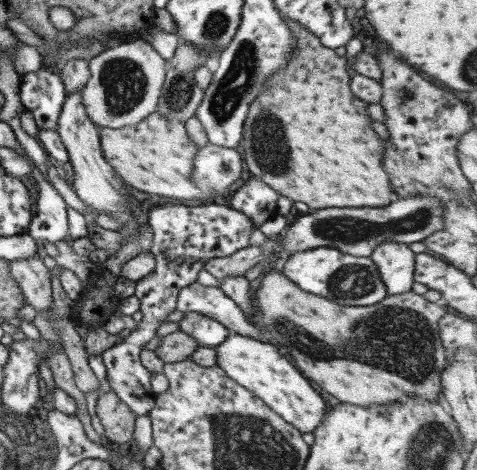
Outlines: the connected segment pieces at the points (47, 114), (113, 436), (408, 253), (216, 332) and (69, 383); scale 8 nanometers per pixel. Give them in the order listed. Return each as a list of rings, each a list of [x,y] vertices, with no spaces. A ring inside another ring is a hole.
[[[42,66],[37,72],[21,76],[21,102],[32,112],[38,129],[57,130],[58,117],[67,96],[62,78]]]
[[[109,391],[99,396],[95,406],[108,440],[126,444],[133,439],[135,415],[130,407]]]
[[[384,241],[374,248],[370,257],[378,267],[380,278],[383,280],[389,295],[402,295],[412,289],[415,284],[413,277],[415,254],[410,249],[409,244]]]
[[[187,312],[179,320],[179,330],[189,334],[199,346],[222,344],[232,334],[227,326],[199,312]]]
[[[57,350],[48,357],[49,368],[53,372],[53,378],[55,380],[56,387],[65,390],[76,401],[78,410],[76,410],[76,417],[82,423],[84,432],[88,436],[88,439],[94,443],[100,444],[101,436],[96,433],[91,423],[91,416],[87,409],[87,402],[85,395],[76,387],[74,383],[74,373],[72,372],[72,366],[68,357],[63,350]]]

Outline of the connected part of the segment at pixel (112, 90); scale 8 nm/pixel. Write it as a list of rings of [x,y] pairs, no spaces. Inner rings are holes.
[[[144,40],[119,42],[94,56],[89,63],[91,76],[81,91],[89,119],[98,129],[119,130],[136,125],[157,110],[166,80],[166,60]]]

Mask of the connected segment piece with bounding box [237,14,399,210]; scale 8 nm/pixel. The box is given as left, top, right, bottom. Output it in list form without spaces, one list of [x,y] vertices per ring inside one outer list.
[[[284,14],[281,17],[286,21],[288,29],[292,29],[294,33],[294,39],[296,39],[296,50],[291,52],[291,55],[287,58],[289,60],[285,66],[288,66],[284,72],[276,72],[276,76],[272,76],[272,80],[268,82],[269,87],[263,90],[263,93],[255,100],[251,102],[246,120],[244,121],[244,130],[242,141],[238,144],[237,150],[243,156],[244,166],[246,167],[246,175],[252,175],[254,177],[263,180],[270,188],[273,188],[277,193],[282,196],[287,196],[294,202],[304,202],[310,208],[310,210],[325,209],[325,208],[380,208],[390,204],[392,201],[399,199],[397,194],[391,187],[390,179],[387,172],[383,167],[383,153],[384,144],[378,134],[372,129],[372,119],[366,113],[368,104],[356,97],[352,91],[350,91],[350,76],[346,71],[346,57],[337,55],[332,49],[325,48],[320,40],[316,36],[312,36],[308,29],[300,24],[296,24],[294,20],[288,20]]]

